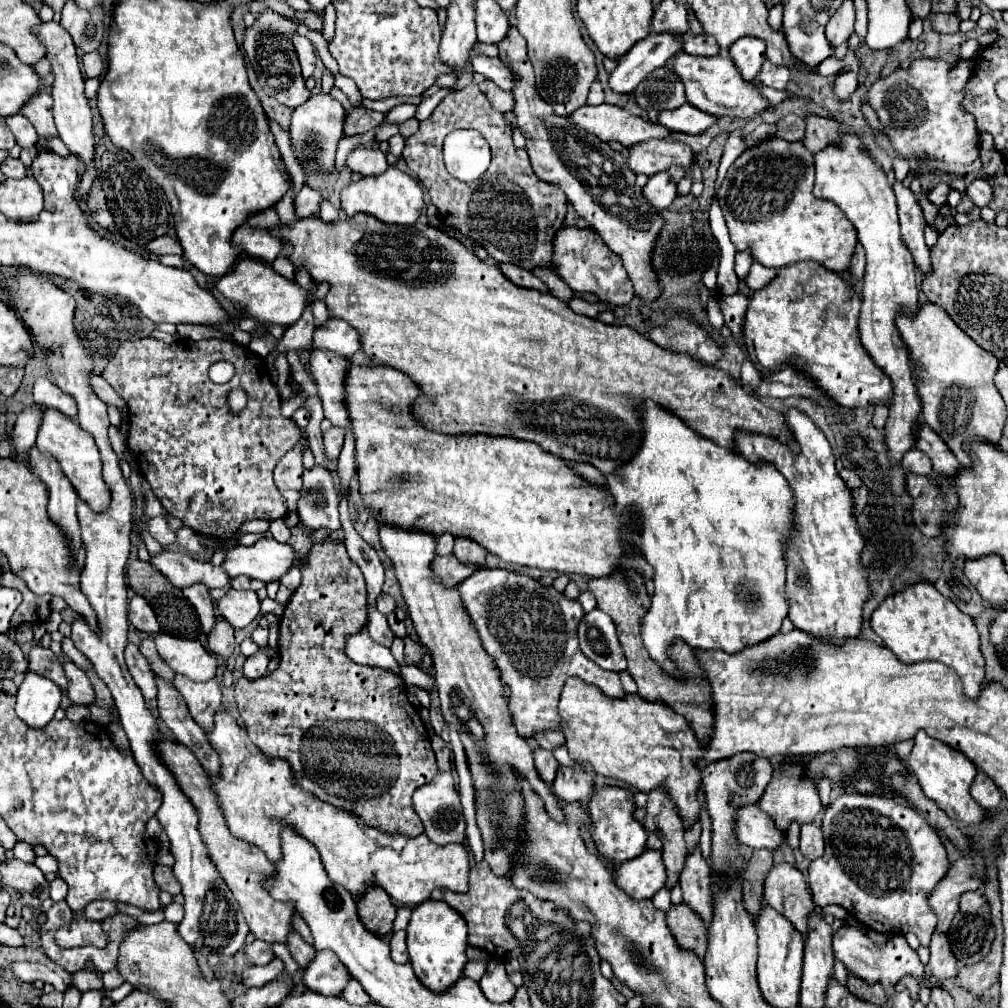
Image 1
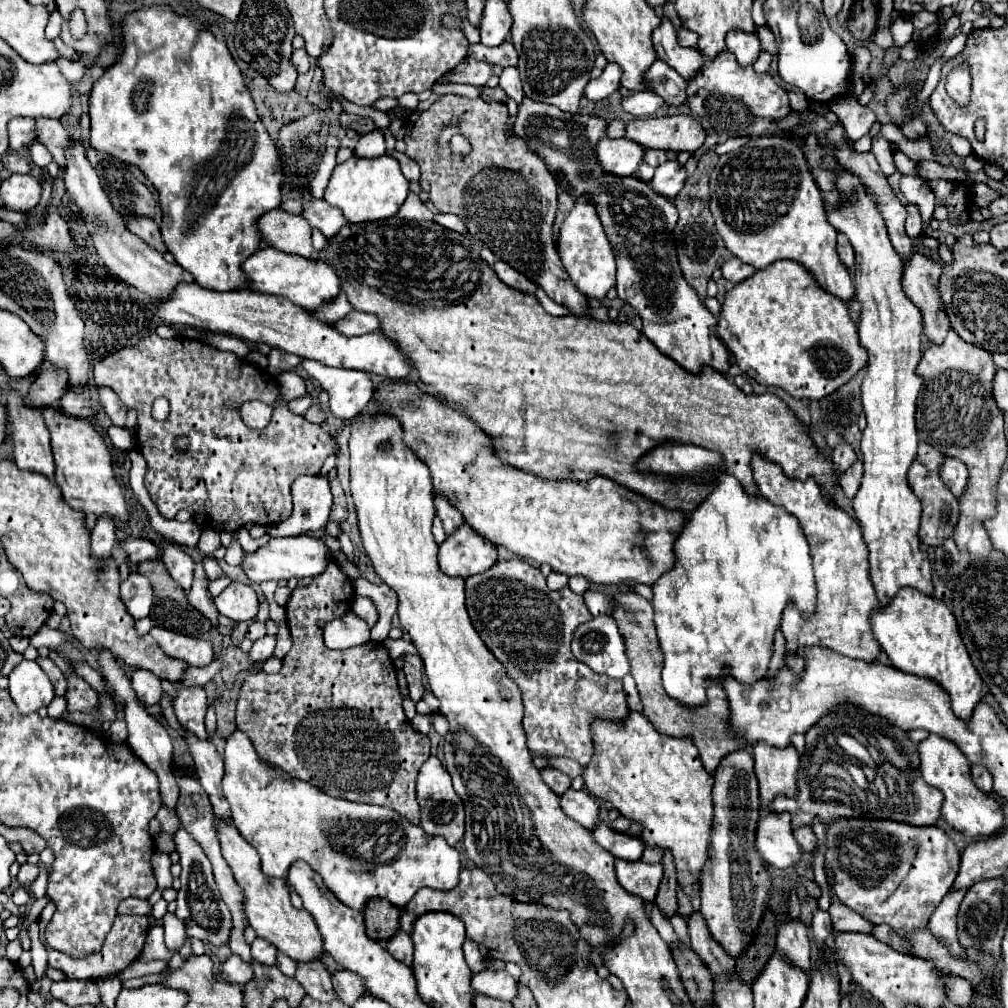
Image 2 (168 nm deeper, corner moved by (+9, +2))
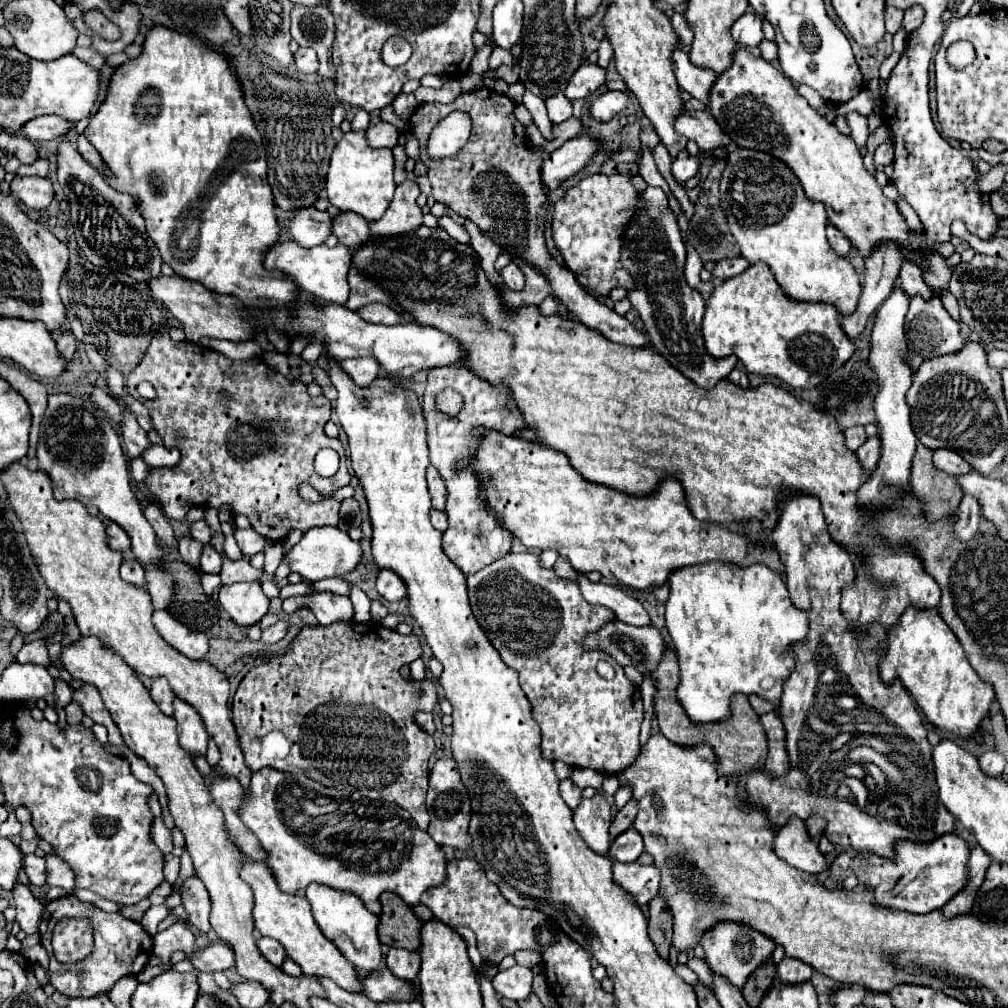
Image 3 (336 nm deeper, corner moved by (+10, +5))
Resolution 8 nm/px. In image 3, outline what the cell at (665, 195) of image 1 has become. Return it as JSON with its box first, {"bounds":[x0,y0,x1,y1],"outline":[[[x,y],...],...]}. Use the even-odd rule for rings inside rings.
{"bounds":[672,151,700,183],"outline":[[[680,151],[678,157],[672,161],[672,177],[676,179],[676,183],[686,183],[690,177],[694,177],[700,169],[700,163],[696,161],[696,157],[690,157],[688,151]]]}

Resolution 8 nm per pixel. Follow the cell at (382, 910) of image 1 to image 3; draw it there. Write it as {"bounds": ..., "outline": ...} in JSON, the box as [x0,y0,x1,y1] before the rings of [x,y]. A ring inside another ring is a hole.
{"bounds":[378,893,422,951],"outline":[[[394,893],[380,895],[380,905],[382,905],[378,923],[380,941],[388,947],[418,951],[422,923],[416,919],[412,909]]]}

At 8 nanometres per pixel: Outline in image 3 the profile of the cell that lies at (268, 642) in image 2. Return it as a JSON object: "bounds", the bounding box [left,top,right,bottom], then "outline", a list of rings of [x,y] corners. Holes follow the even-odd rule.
{"bounds":[262,619,288,645],"outline":[[[280,619],[276,625],[264,629],[264,631],[262,631],[262,643],[264,643],[264,645],[272,645],[272,643],[280,641],[280,639],[286,635],[286,627],[288,627],[288,623],[286,623],[284,619]]]}

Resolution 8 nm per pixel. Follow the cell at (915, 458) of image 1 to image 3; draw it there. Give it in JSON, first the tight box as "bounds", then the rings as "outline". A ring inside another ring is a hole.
{"bounds":[932,449,972,475],"outline":[[[934,449],[932,461],[934,461],[936,469],[946,471],[948,475],[962,475],[962,473],[972,471],[972,467],[958,453],[948,451],[948,449]]]}

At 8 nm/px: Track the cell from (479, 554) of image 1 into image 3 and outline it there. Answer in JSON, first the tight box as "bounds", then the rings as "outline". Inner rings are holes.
{"bounds":[426,467,448,511],"outline":[[[428,467],[426,469],[426,477],[428,477],[428,489],[432,495],[432,507],[438,511],[444,511],[446,507],[446,499],[448,499],[448,491],[444,487],[444,481],[440,479],[440,473],[436,471],[436,467]]]}

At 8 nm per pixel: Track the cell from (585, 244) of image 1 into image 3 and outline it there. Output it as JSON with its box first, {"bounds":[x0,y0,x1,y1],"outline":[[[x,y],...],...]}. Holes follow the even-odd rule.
{"bounds":[552,175,638,295],"outline":[[[592,175],[582,179],[576,187],[570,187],[566,195],[554,205],[552,233],[554,243],[560,249],[566,267],[576,275],[578,283],[596,293],[608,295],[614,287],[632,289],[634,279],[620,265],[620,235],[632,215],[638,191],[622,175]]]}

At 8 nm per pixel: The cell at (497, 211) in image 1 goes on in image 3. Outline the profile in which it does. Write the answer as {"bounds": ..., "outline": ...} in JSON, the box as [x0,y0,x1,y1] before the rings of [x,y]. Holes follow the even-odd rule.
{"bounds":[408,89,648,347],"outline":[[[476,89],[472,93],[462,93],[452,103],[424,103],[408,119],[412,133],[420,143],[420,161],[428,169],[428,179],[432,183],[434,201],[446,203],[460,217],[474,221],[494,243],[500,245],[514,261],[522,261],[536,269],[544,279],[548,279],[554,289],[556,299],[586,327],[600,331],[610,341],[640,347],[648,341],[642,333],[634,329],[630,321],[620,317],[616,311],[608,309],[604,303],[596,301],[586,293],[576,277],[566,265],[560,265],[544,243],[544,223],[550,207],[548,189],[540,181],[540,163],[544,161],[542,153],[534,151],[526,137],[526,127],[514,117],[514,103],[492,89]],[[450,111],[466,111],[472,117],[472,133],[464,149],[450,159],[430,159],[426,155],[426,141],[430,129],[446,117]]]}

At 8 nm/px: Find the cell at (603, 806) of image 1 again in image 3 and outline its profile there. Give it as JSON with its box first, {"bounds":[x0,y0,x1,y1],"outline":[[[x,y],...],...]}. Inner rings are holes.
{"bounds":[610,827,644,863],"outline":[[[630,827],[628,831],[620,833],[616,839],[612,839],[612,845],[610,845],[610,857],[616,859],[616,861],[624,861],[624,863],[632,863],[636,861],[644,851],[644,843],[642,843],[642,837],[640,833]]]}

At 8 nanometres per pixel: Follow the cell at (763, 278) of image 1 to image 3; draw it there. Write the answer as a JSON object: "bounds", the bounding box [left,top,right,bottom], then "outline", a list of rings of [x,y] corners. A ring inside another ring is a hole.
{"bounds":[712,257,750,279],"outline":[[[734,257],[734,259],[722,259],[716,263],[716,269],[712,271],[714,277],[722,277],[722,279],[730,279],[740,275],[742,271],[746,271],[750,267],[750,263],[744,257]]]}

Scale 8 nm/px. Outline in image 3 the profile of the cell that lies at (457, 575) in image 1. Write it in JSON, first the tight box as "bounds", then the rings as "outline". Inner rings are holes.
{"bounds":[424,367,524,575],"outline":[[[434,367],[428,371],[428,387],[424,393],[424,417],[428,423],[428,447],[430,447],[430,461],[440,471],[446,487],[448,487],[448,501],[446,501],[446,515],[448,515],[448,529],[442,535],[442,549],[448,559],[462,569],[464,575],[476,573],[482,567],[494,563],[496,559],[510,553],[512,547],[512,533],[506,531],[498,517],[486,507],[480,497],[476,477],[470,469],[470,457],[478,439],[486,429],[500,431],[504,435],[514,435],[518,429],[524,429],[522,415],[514,407],[510,393],[506,387],[490,385],[484,379],[472,375],[468,367]],[[454,389],[462,395],[464,405],[458,415],[444,415],[436,411],[436,395],[438,391]]]}

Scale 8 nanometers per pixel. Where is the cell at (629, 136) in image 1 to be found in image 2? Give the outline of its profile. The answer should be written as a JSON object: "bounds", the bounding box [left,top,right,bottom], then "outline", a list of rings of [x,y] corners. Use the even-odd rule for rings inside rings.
{"bounds":[625,114,705,154],"outline":[[[687,114],[663,116],[663,118],[641,118],[627,124],[625,138],[645,146],[661,150],[687,150],[693,154],[705,142],[705,128],[701,122]]]}

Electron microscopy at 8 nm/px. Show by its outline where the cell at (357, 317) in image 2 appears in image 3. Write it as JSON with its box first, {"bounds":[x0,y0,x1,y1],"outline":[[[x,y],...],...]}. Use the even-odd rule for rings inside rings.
{"bounds":[356,303,402,325],"outline":[[[372,303],[356,311],[360,317],[364,317],[368,323],[382,323],[382,325],[396,325],[402,321],[402,317],[384,303]]]}

